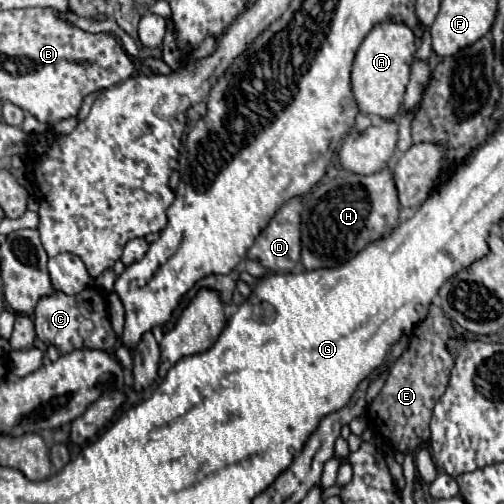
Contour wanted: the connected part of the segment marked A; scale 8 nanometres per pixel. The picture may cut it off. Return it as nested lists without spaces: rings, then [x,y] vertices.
[[[379,23],[361,43],[353,69],[351,69],[351,91],[357,107],[365,115],[377,115],[385,121],[393,119],[403,107],[405,87],[409,83],[409,69],[415,53],[415,35],[409,27],[399,23]]]

